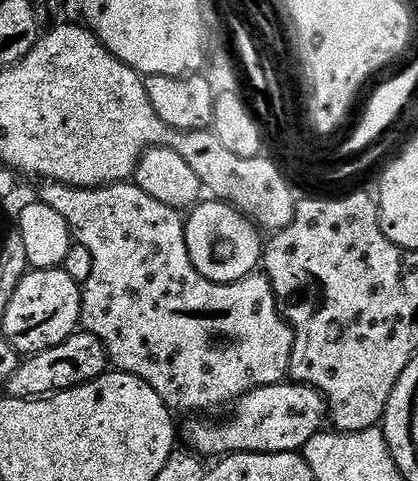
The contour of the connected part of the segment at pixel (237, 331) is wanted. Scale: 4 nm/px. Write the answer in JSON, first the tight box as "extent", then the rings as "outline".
{"extent":[39,181,293,413],"outline":[[[126,181],[113,183],[110,187],[66,187],[64,183],[46,182],[39,195],[40,202],[51,205],[55,213],[67,221],[70,231],[76,243],[83,245],[83,249],[91,252],[91,277],[81,287],[81,321],[80,326],[88,334],[93,335],[105,346],[105,352],[109,355],[109,362],[118,371],[125,371],[129,375],[139,377],[169,406],[174,413],[180,411],[193,411],[189,413],[209,413],[212,407],[221,407],[224,403],[236,404],[243,398],[260,387],[270,387],[272,383],[280,383],[288,376],[291,349],[293,348],[293,333],[288,323],[285,322],[281,308],[277,305],[277,298],[264,274],[254,273],[245,279],[234,283],[212,283],[207,277],[203,277],[195,269],[191,257],[187,253],[187,241],[185,240],[185,219],[182,212],[174,210],[155,201],[153,197],[147,197],[143,189],[139,189],[136,182]]]}

